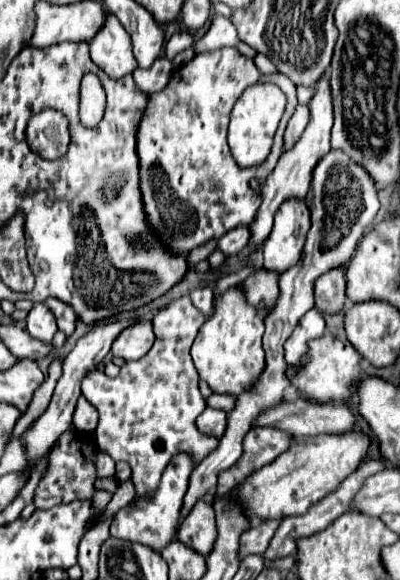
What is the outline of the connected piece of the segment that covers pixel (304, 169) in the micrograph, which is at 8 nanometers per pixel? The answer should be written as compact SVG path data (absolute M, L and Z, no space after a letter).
M325 73L319 83L315 85L315 95L313 99L309 101L309 111L311 111L311 119L309 119L309 125L307 129L303 131L303 135L299 137L299 141L295 143L293 149L285 151L275 167L275 171L267 177L265 185L261 187L261 193L263 193L263 203L259 207L259 213L257 213L257 219L251 223L251 243L247 245L247 249L243 249L239 255L235 257L227 257L227 267L229 271L239 271L243 267L243 261L245 257L253 251L253 247L257 243L263 243L267 239L267 235L271 233L271 225L273 225L273 215L277 213L279 205L289 199L289 197L297 197L297 199L305 199L309 187L311 187L311 181L313 181L313 167L321 161L321 155L327 155L327 151L331 151L331 127L333 127L333 103L331 103L331 87L329 87L329 75Z

